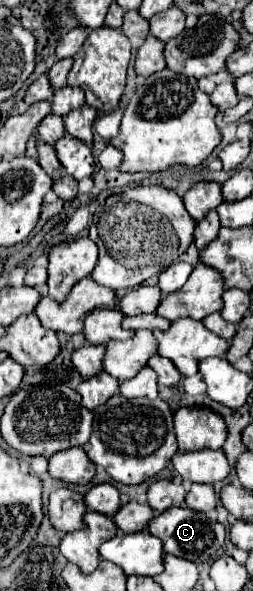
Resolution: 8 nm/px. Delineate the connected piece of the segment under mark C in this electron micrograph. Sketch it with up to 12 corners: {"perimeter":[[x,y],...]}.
{"perimeter":[[188,507],[166,509],[148,521],[166,553],[210,561],[226,531]]}

